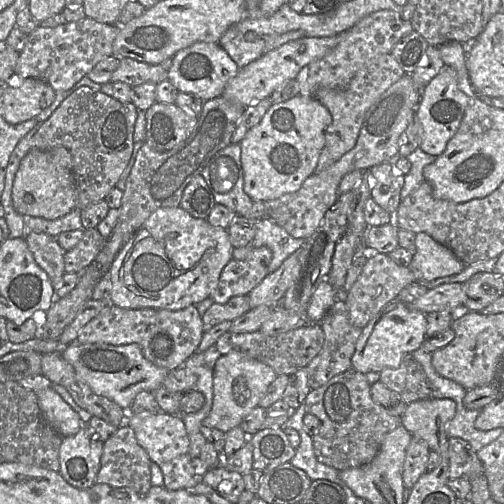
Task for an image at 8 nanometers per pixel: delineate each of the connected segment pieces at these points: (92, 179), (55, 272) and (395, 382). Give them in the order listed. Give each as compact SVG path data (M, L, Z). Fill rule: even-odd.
M84 86L66 98L42 123L32 138L32 149L51 150L65 147L71 153L73 174L78 190L75 209L82 210L105 199L116 187L133 152L138 111L133 103L122 103L113 96Z
M26 230L25 241L27 242L28 248L33 254L36 263L47 273L55 290L56 299L56 290L60 288L63 275L65 274L64 254L66 251L58 244L56 237L43 232Z
M412 353L406 354L398 368L385 368L380 381L397 392L407 403L431 398L431 384L421 364Z

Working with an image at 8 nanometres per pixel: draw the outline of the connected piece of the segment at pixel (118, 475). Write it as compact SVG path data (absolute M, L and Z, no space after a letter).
M130 426L118 427L103 443L96 483L128 487L140 495L151 488L151 459L137 442Z

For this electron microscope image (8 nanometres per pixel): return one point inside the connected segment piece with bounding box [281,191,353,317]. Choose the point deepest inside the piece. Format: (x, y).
(316, 253)

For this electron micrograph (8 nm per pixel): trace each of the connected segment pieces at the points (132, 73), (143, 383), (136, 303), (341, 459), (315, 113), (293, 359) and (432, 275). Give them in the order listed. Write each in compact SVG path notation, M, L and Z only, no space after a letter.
M121 58L119 67L113 72L111 83L124 82L136 87L147 82L159 84L168 80L172 58L161 64L148 64L131 58Z
M74 341L62 352L62 356L96 394L107 397L126 411L131 407L138 393L154 392L161 387L169 372L148 361L138 344L113 346Z
M178 207L159 208L132 235L115 257L109 277L111 302L128 309L177 311L211 297L234 247L227 229L212 226Z
M350 368L331 378L326 384L317 389L311 389L305 398L306 412L314 415L320 421L316 434L312 436L313 450L316 459L338 471L356 468L370 463L379 452L385 436L401 424L401 416L392 415L383 406L371 398L371 385L365 374Z
M298 94L285 102L272 104L262 120L240 142L245 193L253 201L266 202L297 191L316 170L325 146L325 132L331 122L331 113L315 96Z
M307 324L277 335L265 335L260 330L247 333L224 333L215 343L221 355L241 352L271 367L277 375L291 375L306 367L321 351L324 343L324 331L320 324Z
M417 233L415 235L415 245L416 251L409 265L409 268L416 276L415 282L429 283L441 277L458 274L465 268L465 264L449 248L438 243L426 233Z

